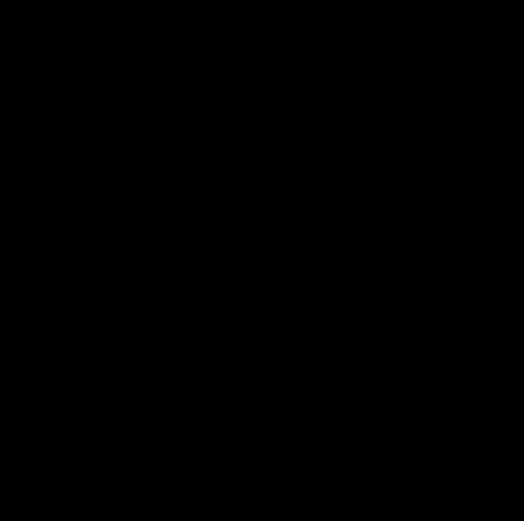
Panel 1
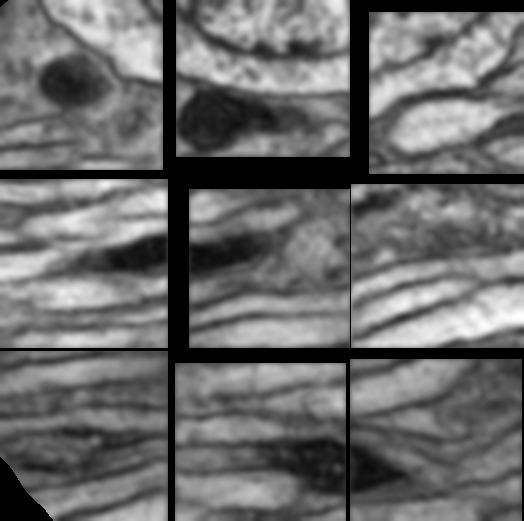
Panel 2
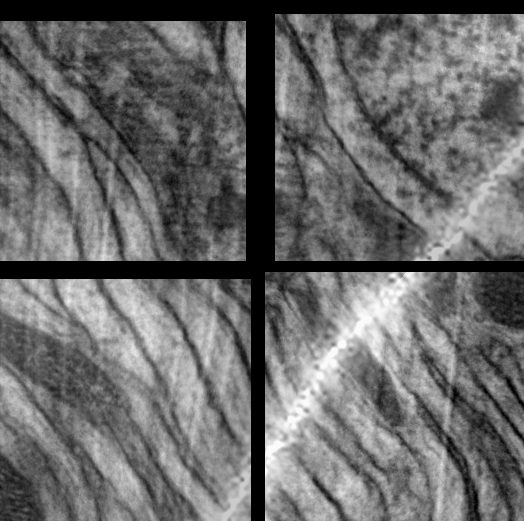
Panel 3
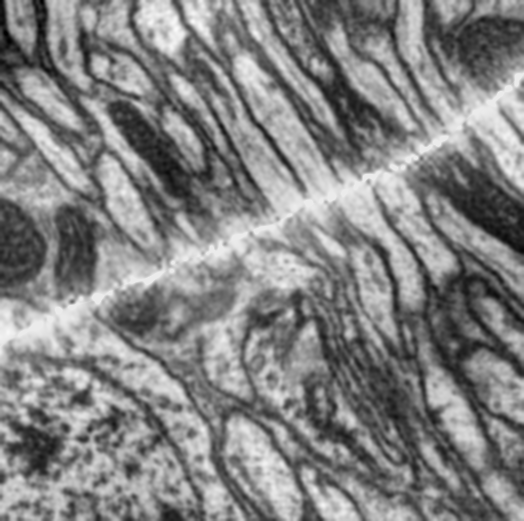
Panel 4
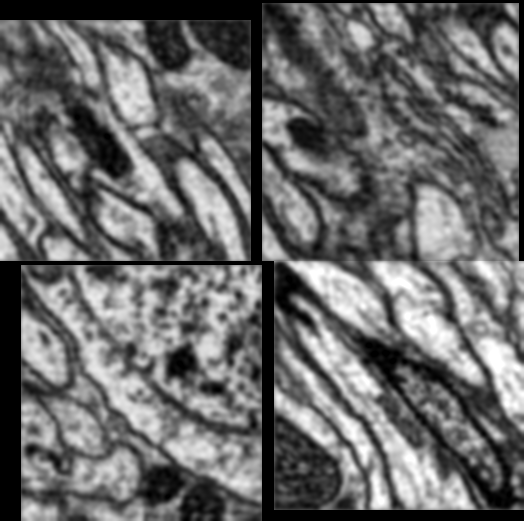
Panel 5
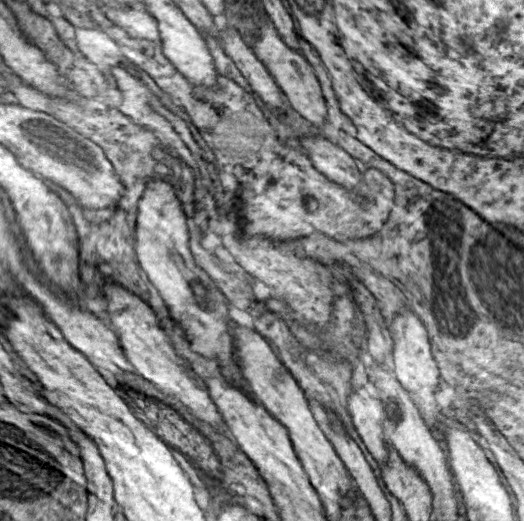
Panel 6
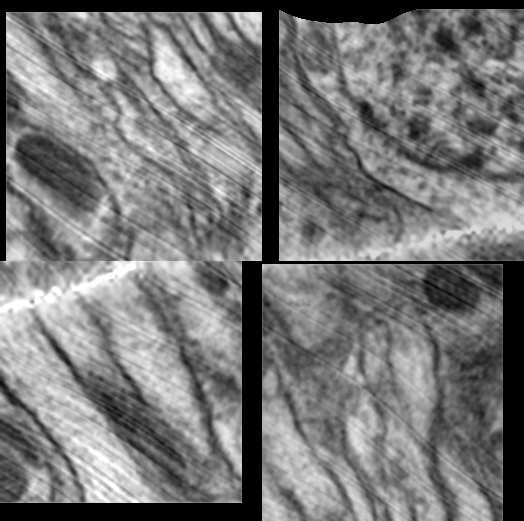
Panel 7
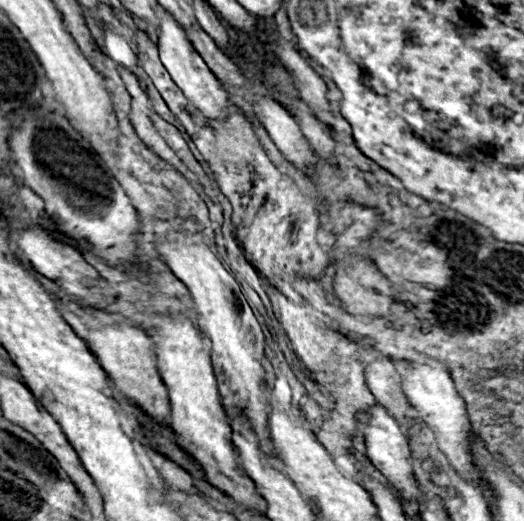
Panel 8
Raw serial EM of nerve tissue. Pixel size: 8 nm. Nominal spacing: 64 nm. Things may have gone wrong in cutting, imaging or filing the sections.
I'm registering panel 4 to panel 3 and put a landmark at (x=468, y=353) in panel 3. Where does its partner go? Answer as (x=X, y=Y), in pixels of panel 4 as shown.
(x=48, y=173)

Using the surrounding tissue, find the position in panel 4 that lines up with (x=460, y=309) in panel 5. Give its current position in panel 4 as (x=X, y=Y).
(x=367, y=201)

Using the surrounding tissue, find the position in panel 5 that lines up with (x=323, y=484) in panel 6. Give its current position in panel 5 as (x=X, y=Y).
(x=28, y=240)

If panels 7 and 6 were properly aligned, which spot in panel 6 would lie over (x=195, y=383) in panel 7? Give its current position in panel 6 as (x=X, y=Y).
(x=205, y=387)

